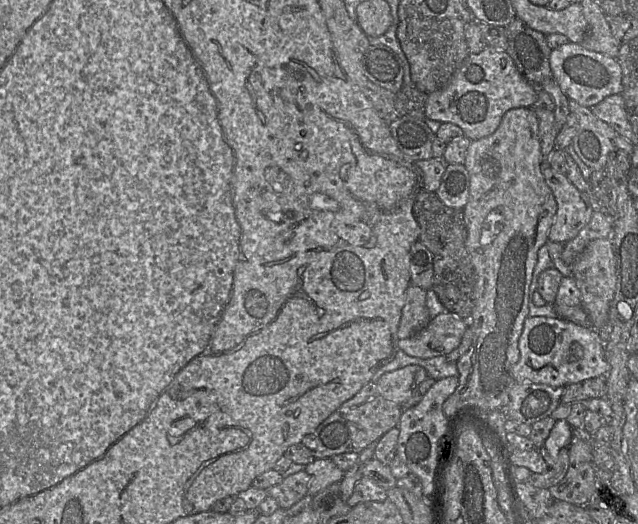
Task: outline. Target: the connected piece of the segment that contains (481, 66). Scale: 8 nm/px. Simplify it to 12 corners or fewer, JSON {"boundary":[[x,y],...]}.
{"boundary":[[506,51],[470,53],[425,117],[466,137],[493,134],[507,111],[532,108],[538,85]]}

